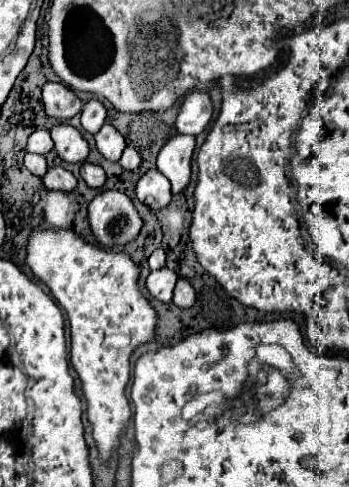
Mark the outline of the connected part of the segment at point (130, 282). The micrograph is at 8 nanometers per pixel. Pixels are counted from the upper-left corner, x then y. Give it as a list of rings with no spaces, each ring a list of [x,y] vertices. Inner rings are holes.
[[[34,227],[28,243],[26,243],[26,265],[32,269],[34,277],[46,283],[56,297],[56,301],[64,307],[70,321],[70,361],[78,373],[82,383],[82,395],[86,399],[86,415],[92,425],[92,437],[98,449],[100,463],[110,463],[114,451],[120,447],[120,435],[130,421],[130,405],[126,399],[126,385],[130,381],[130,355],[136,347],[154,341],[158,315],[152,303],[144,297],[138,285],[140,267],[132,261],[132,257],[124,251],[112,253],[104,251],[98,245],[86,243],[78,233],[70,229],[42,229]]]

